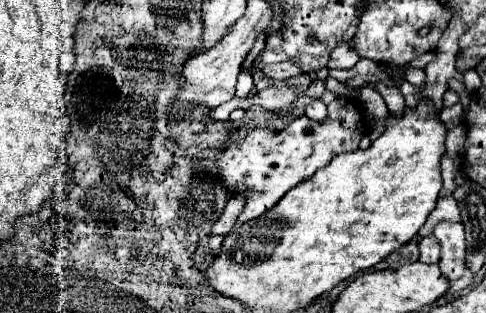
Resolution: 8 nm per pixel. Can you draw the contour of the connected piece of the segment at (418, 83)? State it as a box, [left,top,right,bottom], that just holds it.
[404,67,426,89]

